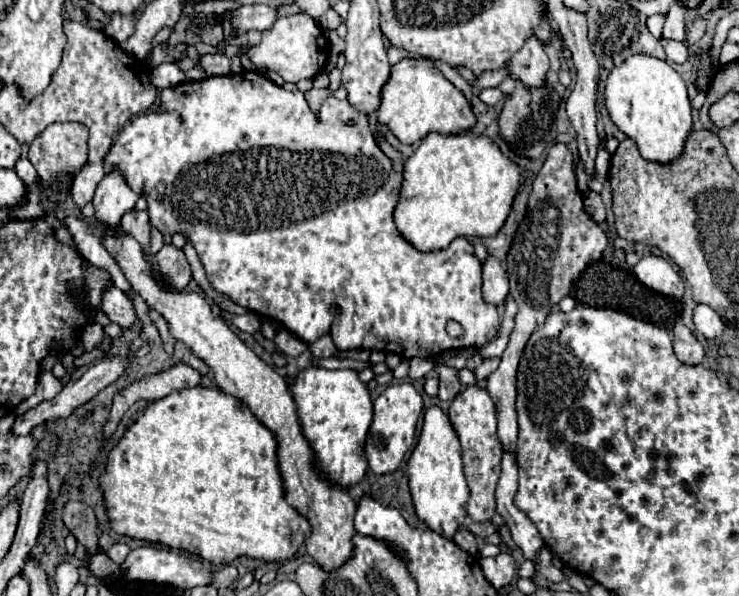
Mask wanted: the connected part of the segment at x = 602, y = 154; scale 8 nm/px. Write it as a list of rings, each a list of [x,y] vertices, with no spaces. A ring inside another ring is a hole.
[[[601,147],[599,153],[597,153],[597,159],[595,159],[595,177],[597,177],[599,181],[605,181],[605,179],[607,179],[609,157],[611,157],[611,155],[605,151],[605,147]]]

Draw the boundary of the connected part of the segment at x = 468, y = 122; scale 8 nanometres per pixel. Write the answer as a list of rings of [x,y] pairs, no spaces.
[[[401,59],[391,67],[391,75],[381,89],[377,119],[385,123],[401,143],[407,145],[419,143],[433,131],[441,135],[453,135],[469,131],[475,125],[475,115],[469,101],[441,75],[431,59]]]

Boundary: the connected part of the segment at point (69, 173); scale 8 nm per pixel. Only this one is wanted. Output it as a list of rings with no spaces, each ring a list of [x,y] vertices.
[[[51,123],[45,127],[29,145],[29,161],[37,169],[37,175],[45,185],[55,189],[69,189],[71,179],[81,171],[87,163],[87,127],[81,123]]]

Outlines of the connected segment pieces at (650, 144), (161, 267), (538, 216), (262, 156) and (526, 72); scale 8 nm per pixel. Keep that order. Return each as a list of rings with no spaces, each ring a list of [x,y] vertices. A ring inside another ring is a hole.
[[[633,55],[623,65],[613,67],[605,83],[605,105],[611,121],[637,143],[643,159],[651,163],[671,163],[685,149],[685,139],[693,129],[691,101],[685,81],[661,59]]]
[[[167,243],[157,255],[153,255],[153,265],[157,277],[163,279],[175,291],[183,291],[193,279],[191,265],[183,249],[177,249],[173,243]]]
[[[557,143],[549,149],[547,161],[533,181],[533,193],[529,197],[529,207],[523,223],[519,225],[513,245],[507,255],[507,271],[511,281],[511,295],[519,305],[515,317],[515,329],[509,337],[509,345],[501,355],[501,365],[487,377],[487,393],[497,407],[497,435],[503,451],[517,453],[517,389],[515,373],[519,359],[523,355],[525,343],[531,333],[539,329],[549,315],[549,311],[569,295],[571,283],[577,275],[593,261],[601,257],[607,247],[607,235],[599,229],[595,221],[583,209],[583,195],[577,191],[573,157],[571,151]]]
[[[241,71],[237,75],[223,75],[223,77],[207,77],[203,81],[183,81],[177,87],[163,89],[159,93],[161,107],[159,111],[149,111],[133,117],[121,133],[117,143],[111,147],[109,155],[105,157],[105,163],[113,169],[119,169],[131,189],[147,197],[147,211],[151,217],[151,225],[157,227],[163,235],[165,233],[177,233],[181,231],[187,235],[205,267],[207,279],[211,281],[213,289],[227,295],[233,303],[259,313],[265,319],[275,319],[281,323],[287,331],[297,335],[305,343],[317,341],[323,333],[331,333],[331,339],[337,349],[367,349],[367,351],[381,351],[381,353],[397,353],[403,359],[437,359],[449,349],[473,349],[483,347],[489,341],[497,337],[499,331],[499,313],[497,307],[491,303],[485,303],[481,295],[481,261],[473,253],[473,245],[465,237],[457,237],[449,243],[447,249],[439,251],[419,251],[415,249],[405,237],[397,231],[393,221],[393,211],[397,207],[403,173],[395,171],[389,157],[383,155],[379,145],[375,143],[369,115],[357,111],[347,99],[337,99],[329,95],[325,103],[321,105],[319,117],[315,117],[307,105],[307,99],[301,91],[287,91],[273,81],[269,81],[265,75],[255,71]],[[341,155],[341,165],[329,165],[327,157]],[[333,307],[339,307],[335,313]],[[447,321],[457,321],[465,329],[465,337],[453,339],[447,335],[445,327]]]
[[[529,37],[525,45],[511,57],[509,75],[521,79],[527,87],[539,87],[545,81],[549,59],[537,37]]]

